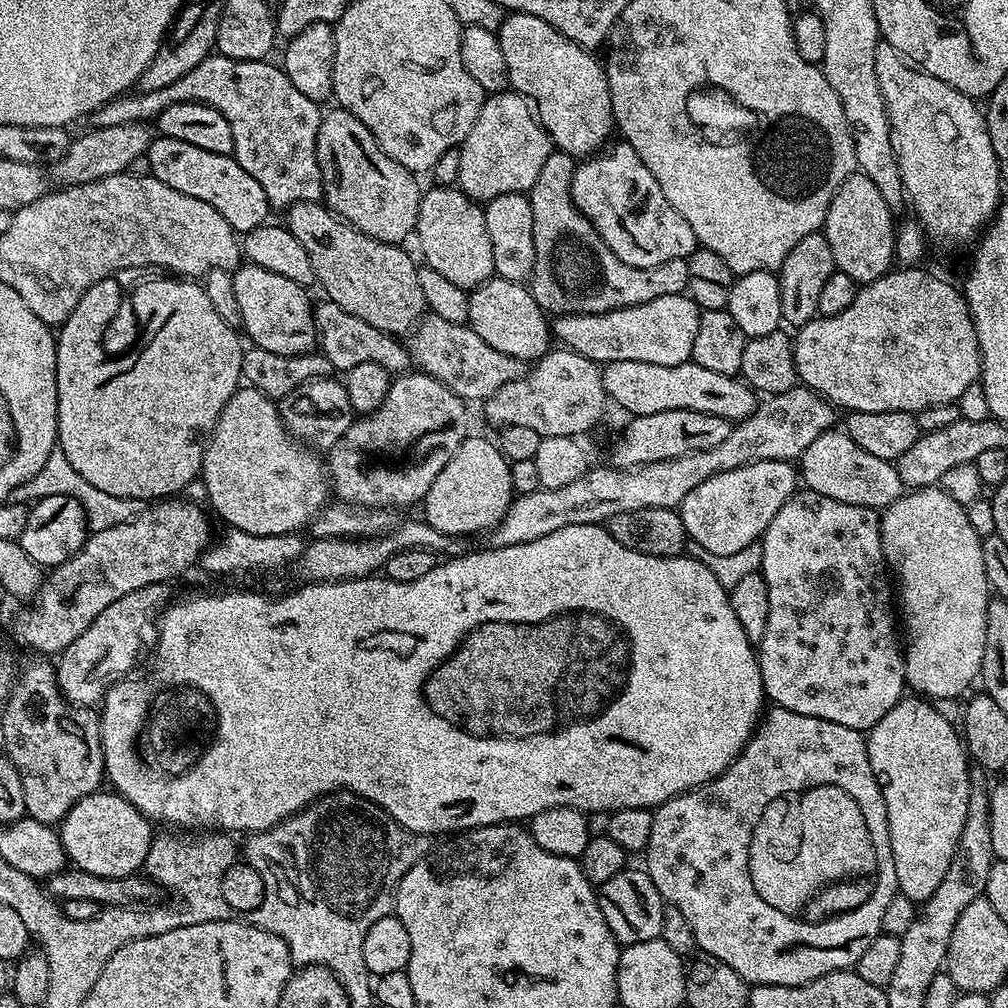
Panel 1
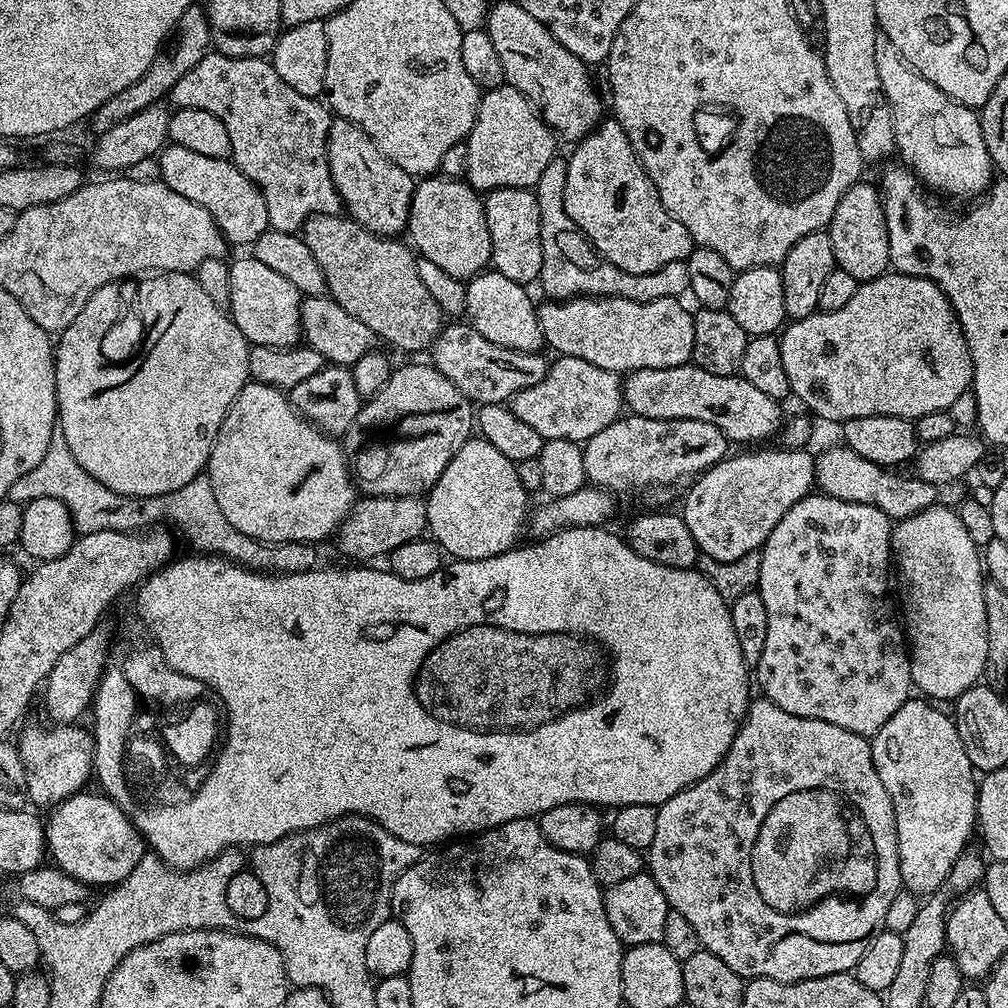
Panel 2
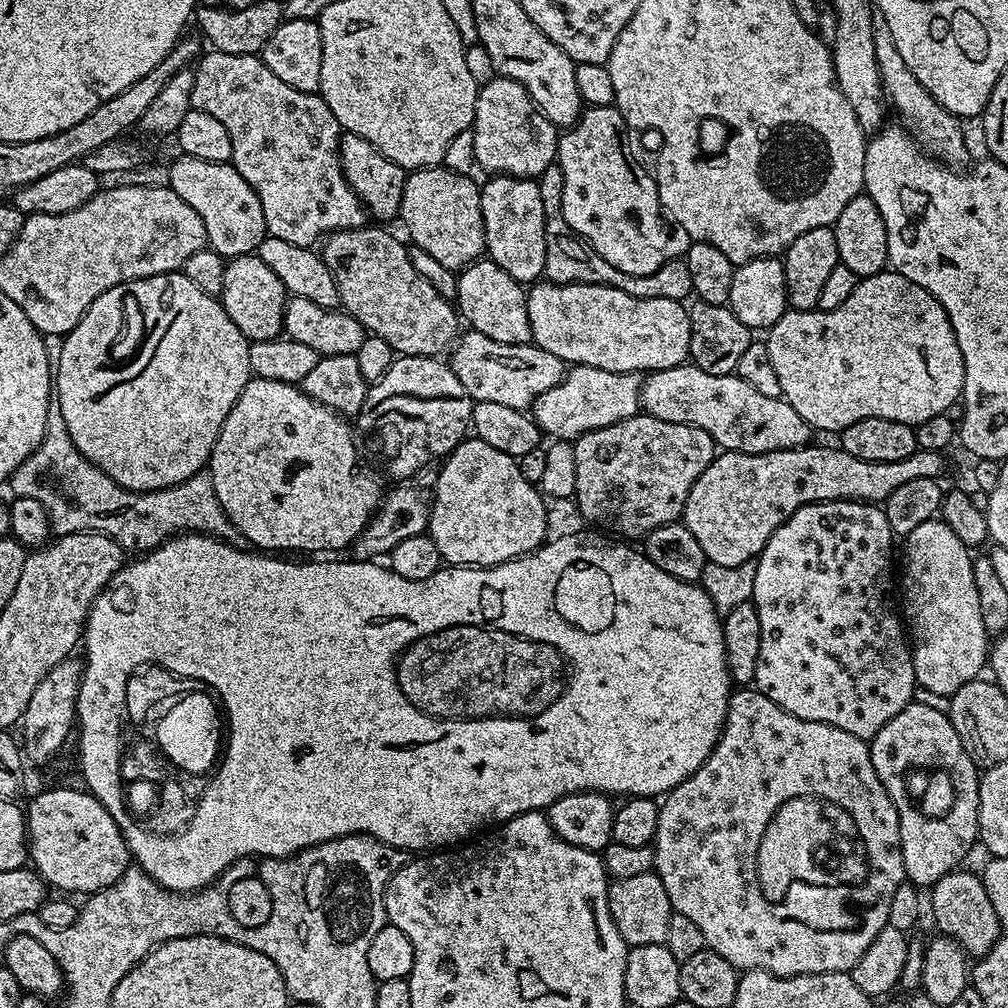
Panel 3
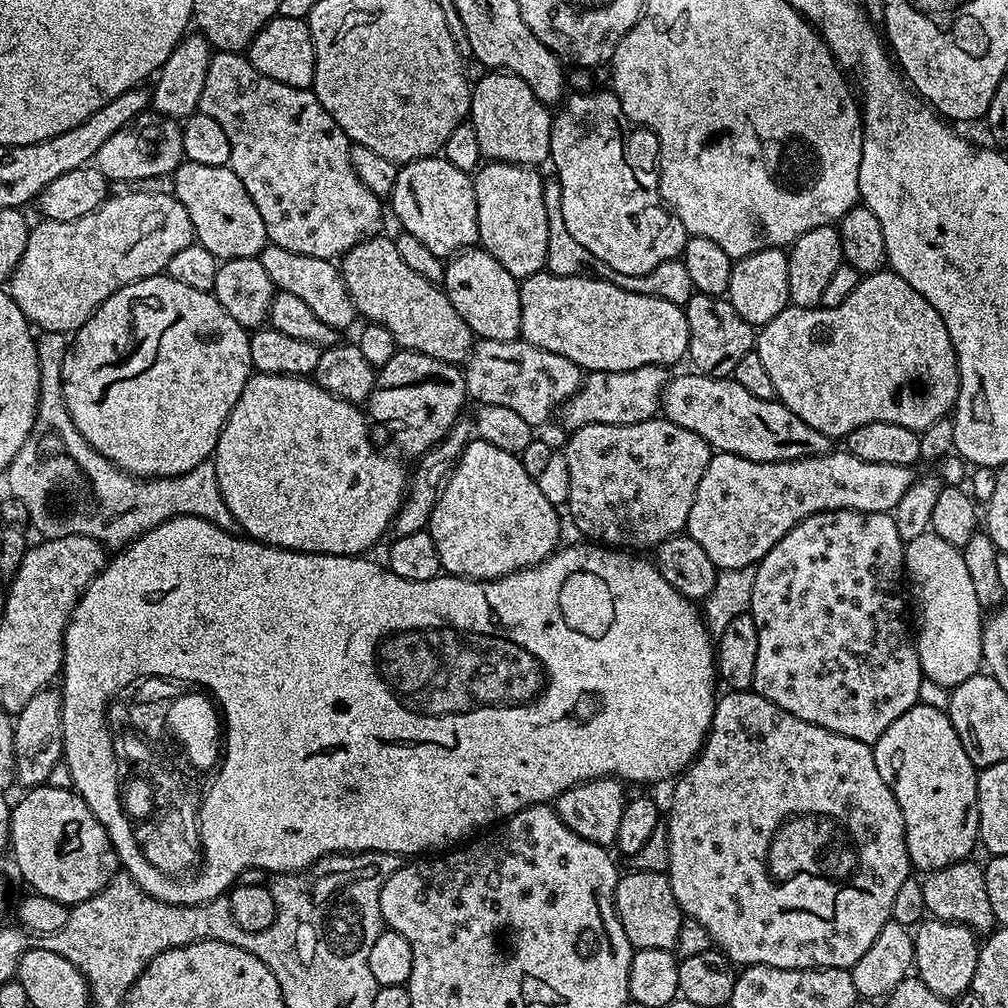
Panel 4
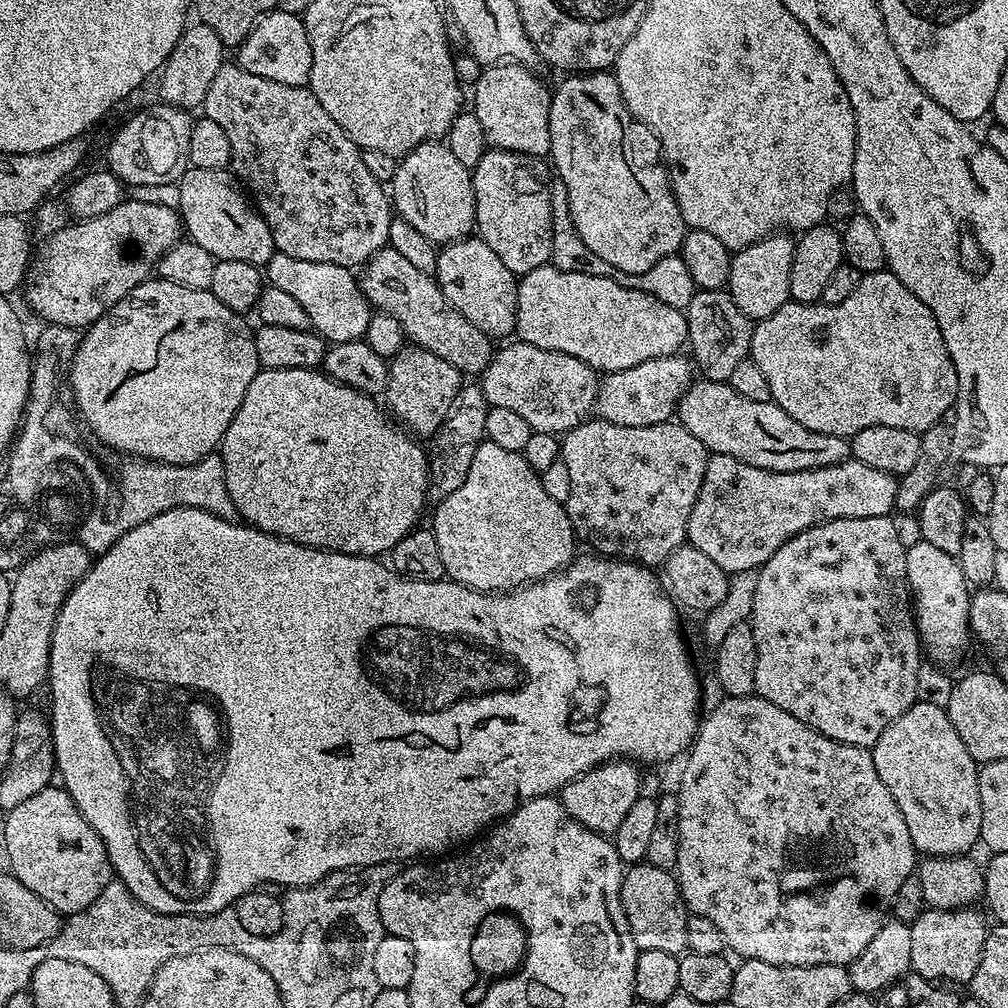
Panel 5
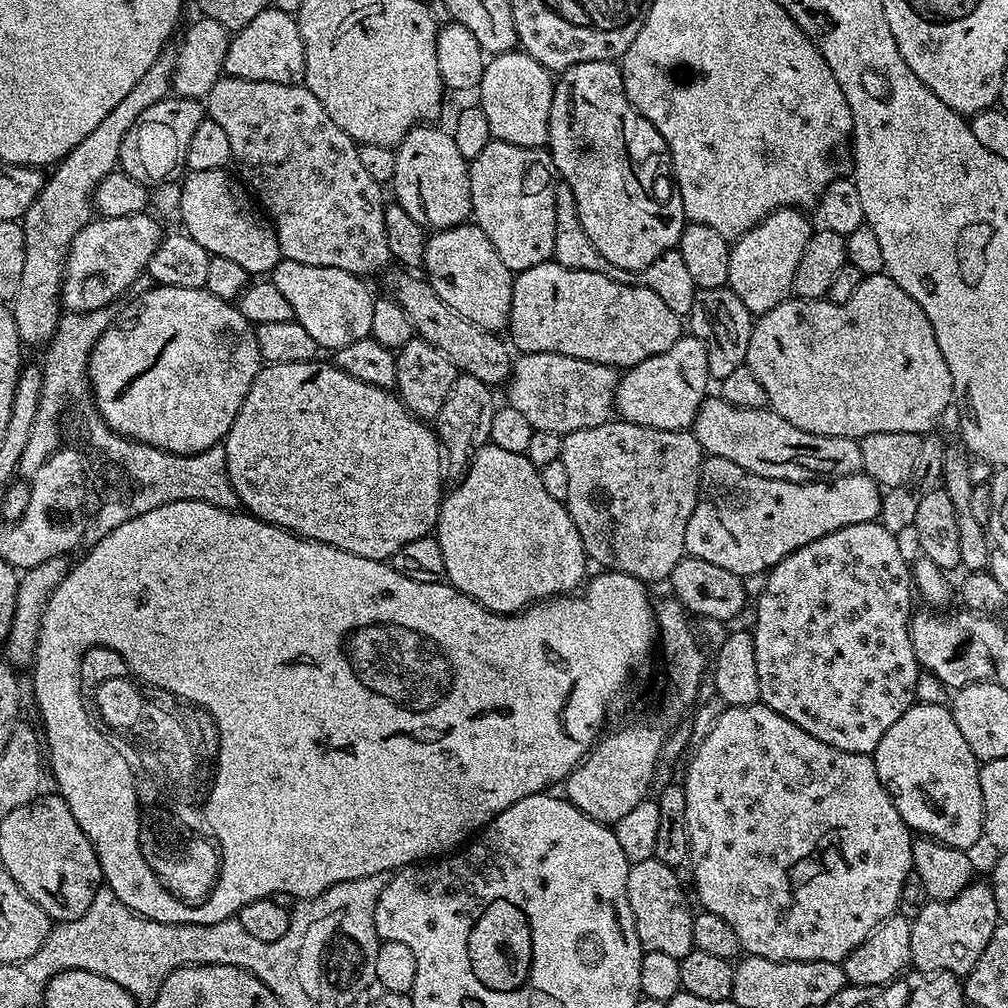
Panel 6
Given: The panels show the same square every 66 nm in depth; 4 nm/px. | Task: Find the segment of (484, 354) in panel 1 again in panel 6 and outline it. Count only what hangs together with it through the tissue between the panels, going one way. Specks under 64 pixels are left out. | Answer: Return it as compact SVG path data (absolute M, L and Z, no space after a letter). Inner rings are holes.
M525 352L515 357L512 374L506 381L506 389L508 388L506 404L507 407L526 414L526 422L530 422L533 430L567 434L574 430L602 426L613 419L617 379L617 369L611 368L609 364L590 362L557 352Z

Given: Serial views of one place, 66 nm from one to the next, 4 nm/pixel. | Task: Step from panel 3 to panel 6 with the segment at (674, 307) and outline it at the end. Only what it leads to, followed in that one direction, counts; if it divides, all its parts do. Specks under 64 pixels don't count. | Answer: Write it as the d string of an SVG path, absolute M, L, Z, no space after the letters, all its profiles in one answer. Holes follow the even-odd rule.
M549 262L530 266L530 270L519 273L513 279L506 332L512 335L511 347L520 354L557 352L609 364L617 370L627 370L638 362L646 362L646 358L654 358L654 354L662 354L662 350L670 350L670 346L674 346L674 342L678 342L682 335L680 324L681 317L676 316L674 310L670 310L670 306L666 306L666 302L654 294L654 290L646 290L639 284L623 284L597 272L570 270L561 264Z

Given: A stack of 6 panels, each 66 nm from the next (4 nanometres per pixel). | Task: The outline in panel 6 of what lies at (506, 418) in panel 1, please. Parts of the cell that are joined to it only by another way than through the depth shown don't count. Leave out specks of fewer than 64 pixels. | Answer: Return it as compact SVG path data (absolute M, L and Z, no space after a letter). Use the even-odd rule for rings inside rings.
M684 334L678 342L674 342L674 346L670 346L670 350L662 350L662 354L654 354L654 358L646 358L646 362L638 362L617 379L614 412L619 419L631 424L654 430L682 432L691 429L692 423L696 421L698 410L710 392L708 384L710 385L710 377L706 362L706 346L702 346L702 342L698 342L696 336Z

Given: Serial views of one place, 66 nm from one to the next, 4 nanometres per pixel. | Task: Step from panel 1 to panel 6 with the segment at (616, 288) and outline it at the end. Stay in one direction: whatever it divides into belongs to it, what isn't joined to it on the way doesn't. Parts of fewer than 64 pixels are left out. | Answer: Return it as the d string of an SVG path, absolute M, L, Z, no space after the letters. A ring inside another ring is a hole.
M563 182L557 183L554 190L554 222L556 229L554 230L552 260L555 263L566 266L570 270L597 272L623 284L639 284L646 290L654 290L654 294L658 294L658 298L662 298L662 302L666 302L666 306L670 306L670 310L674 310L674 314L678 317L687 317L692 311L697 287L694 278L690 278L690 270L678 250L654 258L654 262L650 262L650 266L646 266L641 272L622 270L622 266L614 266L614 262L606 262L606 258L602 258L602 254L594 250L590 238L586 238L586 230L582 230L578 218L578 206L574 202L574 190L570 190L570 186Z

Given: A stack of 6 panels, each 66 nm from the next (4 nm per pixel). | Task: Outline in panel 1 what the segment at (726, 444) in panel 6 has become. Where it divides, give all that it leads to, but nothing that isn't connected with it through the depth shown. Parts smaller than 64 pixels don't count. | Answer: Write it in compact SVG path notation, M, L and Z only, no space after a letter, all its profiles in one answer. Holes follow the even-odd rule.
M610 362L603 365L604 392L609 401L632 416L662 414L662 410L698 410L733 422L747 419L758 407L758 396L743 379L714 374L691 362L678 366L654 366L650 362Z

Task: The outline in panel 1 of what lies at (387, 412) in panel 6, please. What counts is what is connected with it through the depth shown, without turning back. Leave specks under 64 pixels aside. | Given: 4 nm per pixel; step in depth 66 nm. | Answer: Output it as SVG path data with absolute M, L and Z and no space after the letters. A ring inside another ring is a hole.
M241 386L237 388L236 393L230 398L230 402L226 402L226 406L222 410L222 414L216 423L216 429L212 431L212 437L208 439L208 447L204 449L204 467L202 469L202 483L204 485L204 495L207 503L212 503L211 511L221 516L223 522L229 528L237 528L246 534L254 534L255 536L269 536L270 534L286 534L287 532L299 533L300 527L307 520L313 521L319 517L322 509L330 500L330 481L325 468L315 451L309 448L307 443L296 440L293 436L289 436L284 431L284 423L280 421L280 409L277 401L264 396L257 388L251 386Z

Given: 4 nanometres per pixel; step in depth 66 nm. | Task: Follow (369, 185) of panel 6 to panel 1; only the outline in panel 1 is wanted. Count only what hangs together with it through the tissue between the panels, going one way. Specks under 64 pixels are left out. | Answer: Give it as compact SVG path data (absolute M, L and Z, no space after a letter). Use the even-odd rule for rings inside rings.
M210 54L202 62L198 62L198 66L190 70L190 74L178 78L178 82L170 82L170 86L162 90L136 90L131 94L115 96L92 113L90 124L92 128L148 124L155 121L162 114L162 110L175 104L205 104L218 110L218 114L222 114L222 118L230 122L230 134L234 138L232 155L236 157L242 170L246 170L246 174L250 174L250 178L254 178L254 182L258 182L258 186L266 190L266 198L273 209L287 210L292 204L307 200L319 201L323 197L324 183L316 158L316 139L322 108L317 101L306 98L306 94L294 87L294 82L290 82L283 67L276 65L275 68L268 60L235 60Z

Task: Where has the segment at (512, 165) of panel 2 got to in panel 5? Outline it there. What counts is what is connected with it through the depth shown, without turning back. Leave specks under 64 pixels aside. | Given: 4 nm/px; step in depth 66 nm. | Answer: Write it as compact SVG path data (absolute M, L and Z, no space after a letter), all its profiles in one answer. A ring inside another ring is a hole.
M515 62L485 67L476 80L474 111L492 148L544 158L550 153L552 92L532 71L531 67Z

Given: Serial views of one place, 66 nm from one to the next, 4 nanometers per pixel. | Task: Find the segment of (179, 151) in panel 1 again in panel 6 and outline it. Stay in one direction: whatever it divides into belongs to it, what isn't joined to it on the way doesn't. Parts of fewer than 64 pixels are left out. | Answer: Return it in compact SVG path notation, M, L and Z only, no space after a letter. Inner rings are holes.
M215 168L189 171L183 177L180 224L186 235L194 238L194 242L206 249L209 256L230 258L230 262L238 262L238 266L250 274L271 274L282 258L276 230L262 215L245 185L229 172Z

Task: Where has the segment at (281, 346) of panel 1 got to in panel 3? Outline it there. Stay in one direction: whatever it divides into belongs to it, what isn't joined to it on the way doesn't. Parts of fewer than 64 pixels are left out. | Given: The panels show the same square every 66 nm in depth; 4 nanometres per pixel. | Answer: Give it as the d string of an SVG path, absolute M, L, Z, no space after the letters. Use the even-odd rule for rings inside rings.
M258 254L233 256L224 265L222 274L222 290L218 297L224 305L226 314L230 314L230 322L242 330L247 340L275 340L284 330L284 306L288 303L289 293L286 291L278 274L262 262Z

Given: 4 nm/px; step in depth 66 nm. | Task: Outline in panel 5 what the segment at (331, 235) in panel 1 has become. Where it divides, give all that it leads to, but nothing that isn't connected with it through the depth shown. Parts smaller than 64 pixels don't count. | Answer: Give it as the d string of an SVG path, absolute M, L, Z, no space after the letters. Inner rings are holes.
M387 246L374 253L371 260L363 265L363 272L364 277L361 275L358 283L369 305L398 318L405 337L415 347L438 354L438 358L450 362L450 366L462 374L483 373L484 367L492 360L493 341L478 330L478 326L466 322L466 318L462 318L462 314L446 302L442 290L429 273L418 270L407 258L402 258L398 250Z

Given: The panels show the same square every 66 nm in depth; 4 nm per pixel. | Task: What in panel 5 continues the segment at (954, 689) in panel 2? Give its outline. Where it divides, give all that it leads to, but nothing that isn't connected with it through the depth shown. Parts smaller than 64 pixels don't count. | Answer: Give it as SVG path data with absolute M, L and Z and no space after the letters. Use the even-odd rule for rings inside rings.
M925 540L908 548L906 574L923 651L929 661L949 666L963 654L970 641L968 615L972 597L968 579L962 574L955 556L946 554L946 550L938 550L938 546L930 546L930 542Z

